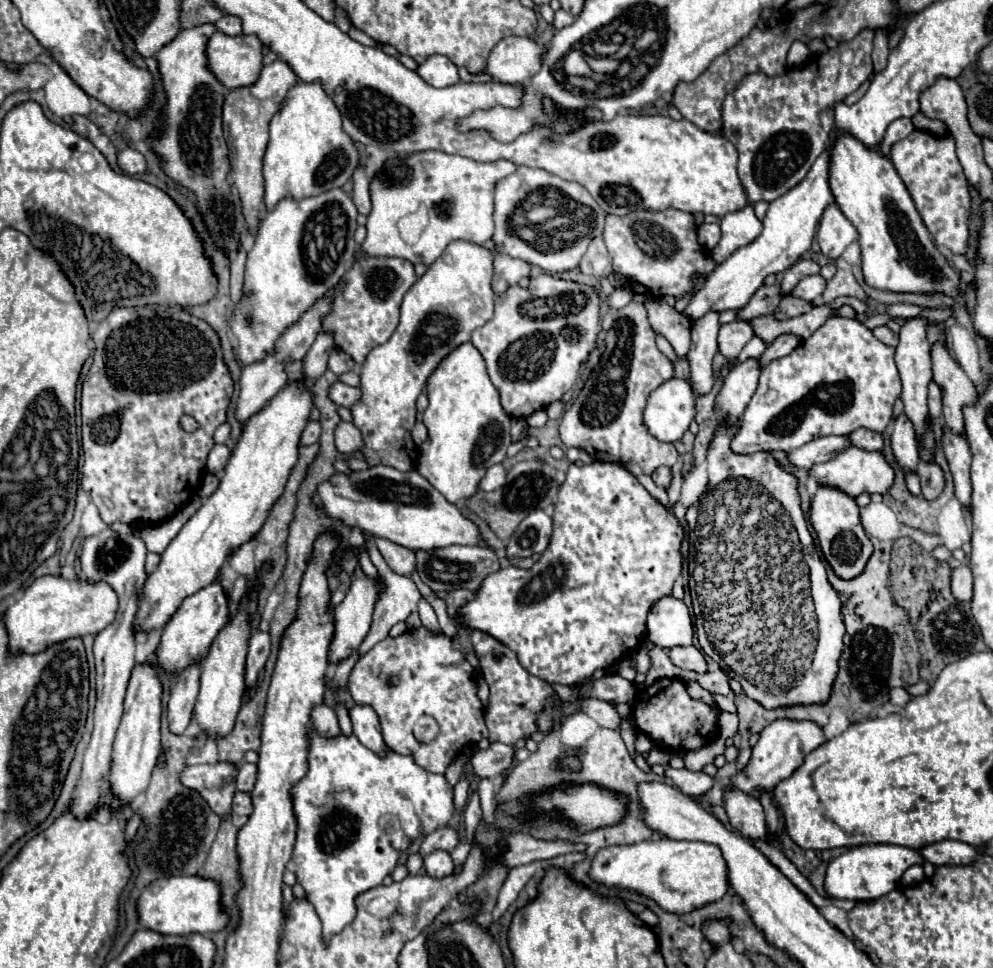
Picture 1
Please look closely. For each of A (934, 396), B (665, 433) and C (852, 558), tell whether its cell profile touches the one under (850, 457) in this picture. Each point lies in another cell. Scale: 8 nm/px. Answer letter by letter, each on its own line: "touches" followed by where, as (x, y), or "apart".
A: apart
B: apart
C: touches (838, 488)

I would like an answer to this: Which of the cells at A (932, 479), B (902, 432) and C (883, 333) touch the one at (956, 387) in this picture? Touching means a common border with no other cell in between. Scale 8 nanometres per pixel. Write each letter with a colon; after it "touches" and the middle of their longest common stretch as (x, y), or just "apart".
A: apart
B: apart
C: apart

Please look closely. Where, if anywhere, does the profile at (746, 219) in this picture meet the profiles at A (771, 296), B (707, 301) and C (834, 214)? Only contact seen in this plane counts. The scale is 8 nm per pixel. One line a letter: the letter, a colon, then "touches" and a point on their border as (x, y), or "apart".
A: apart
B: touches (745, 244)
C: apart

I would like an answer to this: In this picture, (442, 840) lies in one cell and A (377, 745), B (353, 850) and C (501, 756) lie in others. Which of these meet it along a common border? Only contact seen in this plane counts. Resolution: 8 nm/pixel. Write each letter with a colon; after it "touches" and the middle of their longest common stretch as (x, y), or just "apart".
A: apart
B: touches (437, 828)
C: apart

